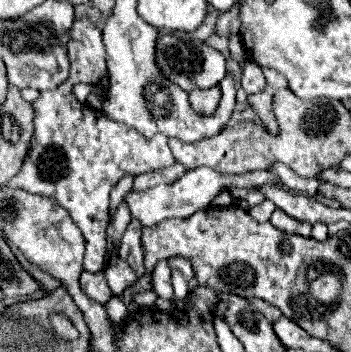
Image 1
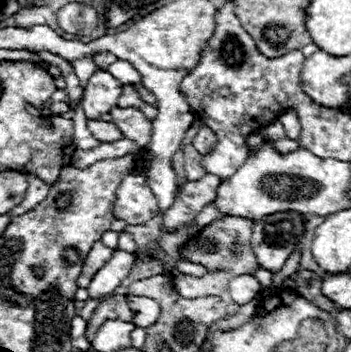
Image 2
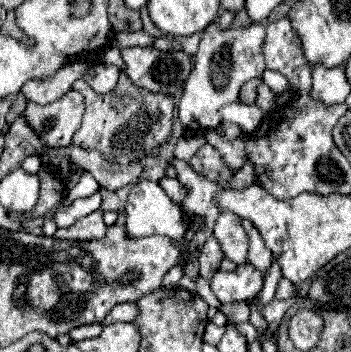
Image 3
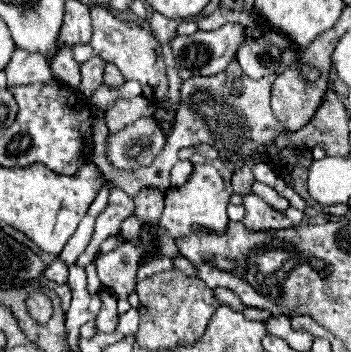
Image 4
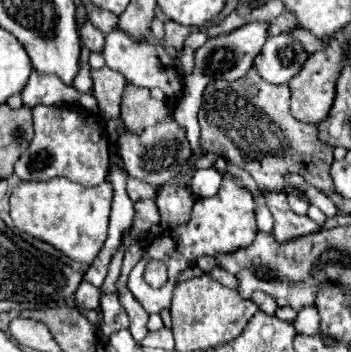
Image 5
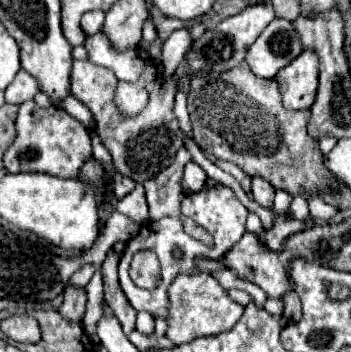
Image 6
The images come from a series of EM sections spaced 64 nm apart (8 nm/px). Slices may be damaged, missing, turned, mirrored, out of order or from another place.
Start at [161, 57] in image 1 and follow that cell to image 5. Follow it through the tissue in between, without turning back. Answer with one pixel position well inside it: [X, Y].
[229, 57]

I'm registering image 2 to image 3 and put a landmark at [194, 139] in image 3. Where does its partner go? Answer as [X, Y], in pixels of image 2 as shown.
[216, 186]

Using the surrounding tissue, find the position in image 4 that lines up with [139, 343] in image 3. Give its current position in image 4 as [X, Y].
[203, 327]

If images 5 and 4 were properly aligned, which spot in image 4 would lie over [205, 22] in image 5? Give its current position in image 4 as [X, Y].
[191, 15]

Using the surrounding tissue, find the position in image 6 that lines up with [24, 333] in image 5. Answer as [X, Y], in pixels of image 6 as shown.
[13, 328]

